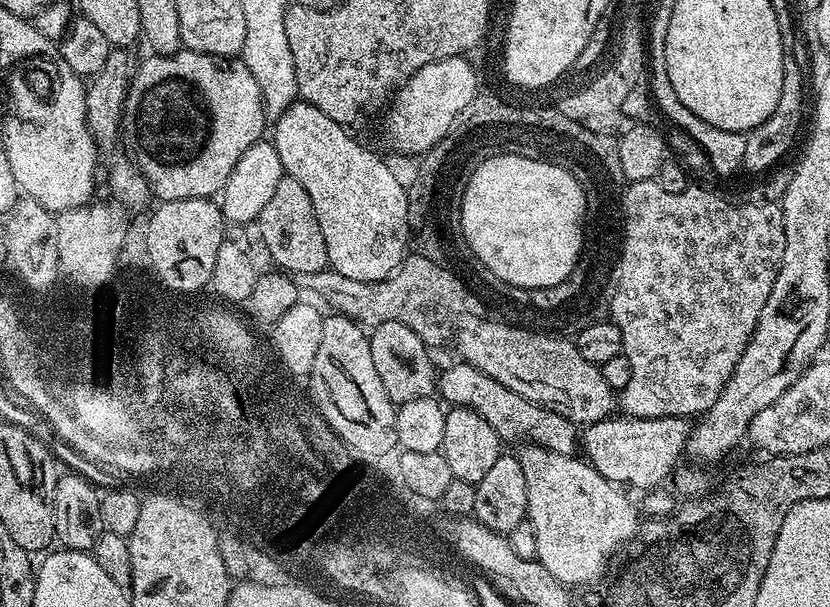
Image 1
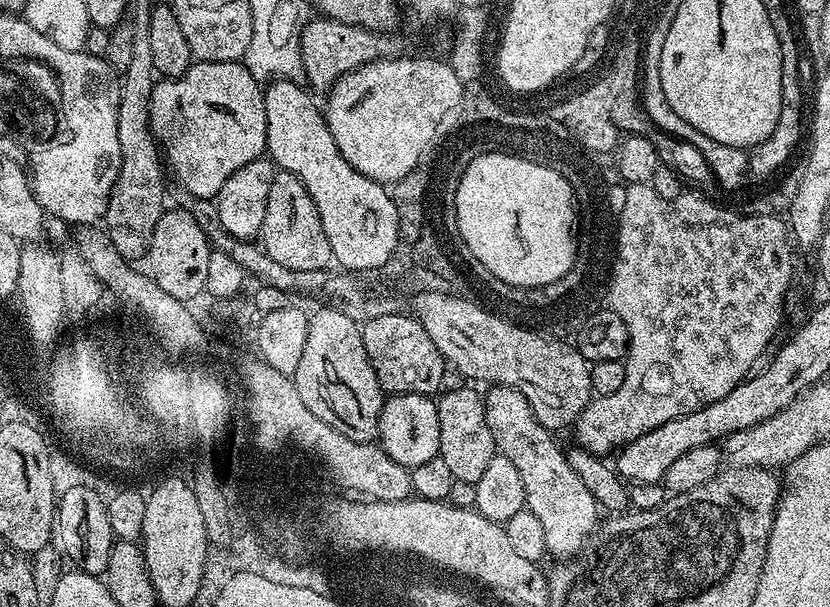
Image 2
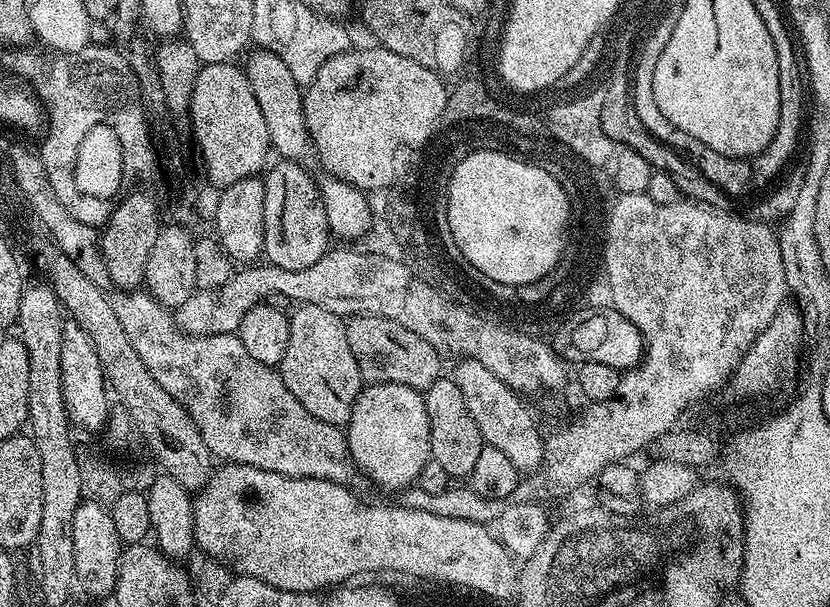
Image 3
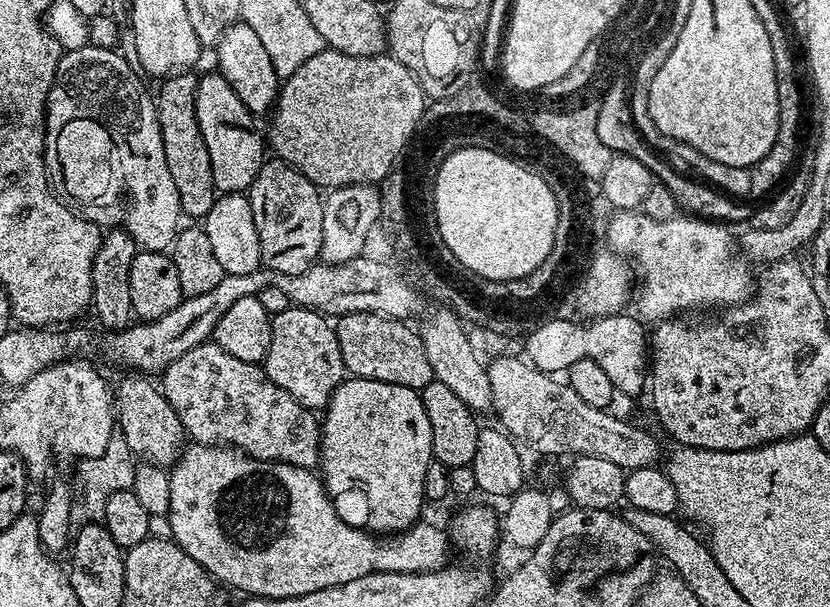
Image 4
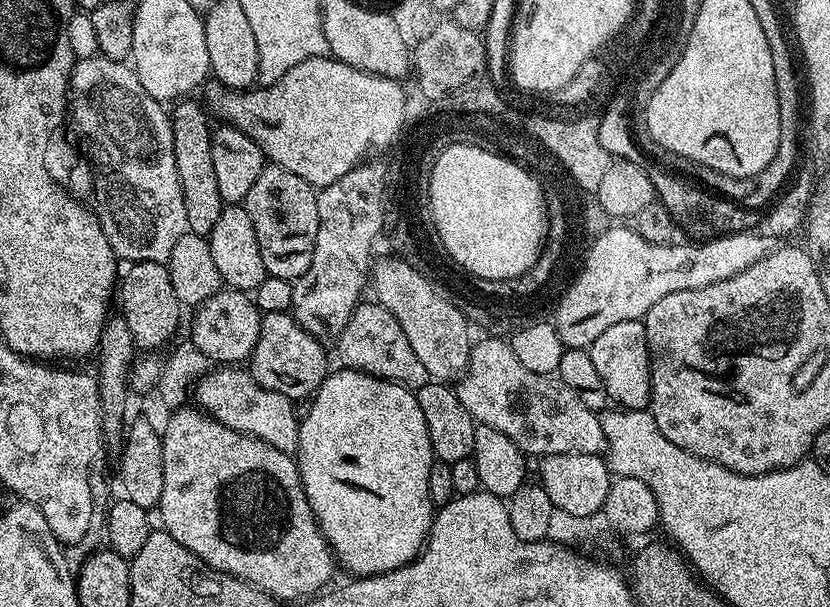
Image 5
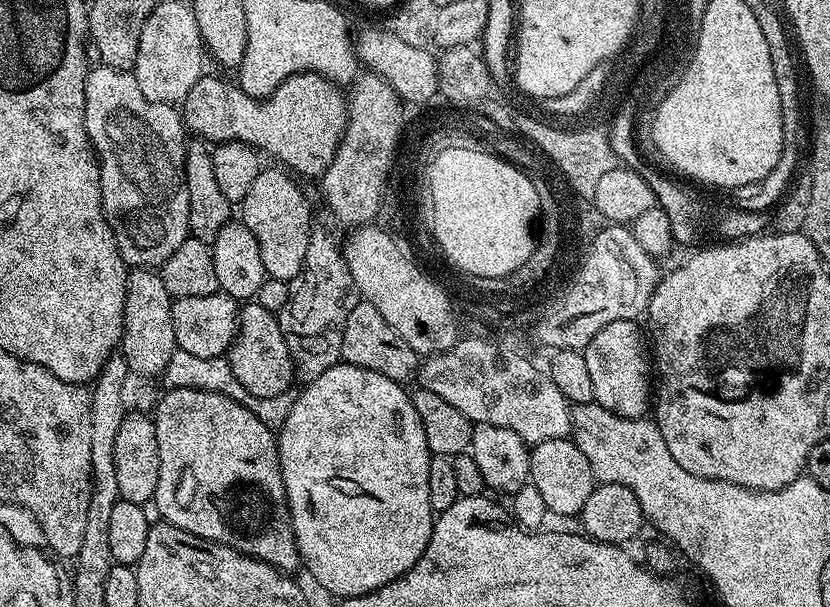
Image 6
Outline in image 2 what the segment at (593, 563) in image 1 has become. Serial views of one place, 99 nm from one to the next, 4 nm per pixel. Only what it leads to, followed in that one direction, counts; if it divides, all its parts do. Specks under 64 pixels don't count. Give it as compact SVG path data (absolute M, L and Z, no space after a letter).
M492 386L487 391L483 393L486 426L490 426L497 453L510 458L518 469L526 490L525 505L542 521L549 553L556 558L577 555L598 527L596 499L582 486L582 478L574 474L565 449L560 449L552 437L555 435L540 425L530 402L518 390Z

